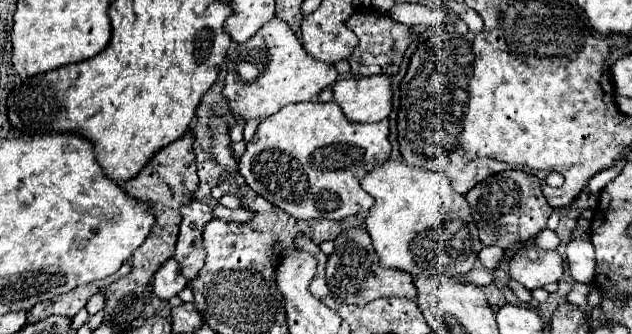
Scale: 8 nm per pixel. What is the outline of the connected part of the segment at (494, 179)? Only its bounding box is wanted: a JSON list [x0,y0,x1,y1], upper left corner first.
[466,170,552,250]

